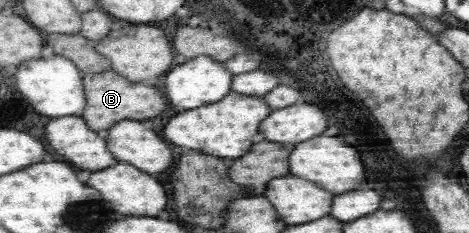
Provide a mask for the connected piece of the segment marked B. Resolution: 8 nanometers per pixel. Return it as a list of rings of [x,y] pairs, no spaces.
[[[108,70],[104,74],[86,74],[83,78],[84,90],[88,90],[88,110],[84,110],[82,118],[88,122],[88,126],[92,126],[92,130],[110,130],[116,122],[128,118],[148,120],[160,116],[166,110],[166,98],[160,90],[156,90],[154,86],[130,82],[118,72]]]

